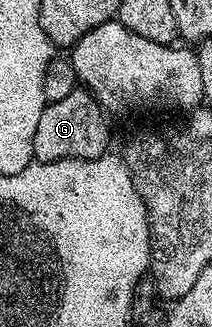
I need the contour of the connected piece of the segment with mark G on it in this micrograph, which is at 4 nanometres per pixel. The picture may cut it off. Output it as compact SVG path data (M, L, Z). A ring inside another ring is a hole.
M76 88L63 100L48 103L35 127L33 156L38 162L54 162L64 158L99 158L110 149L106 115L88 90Z

